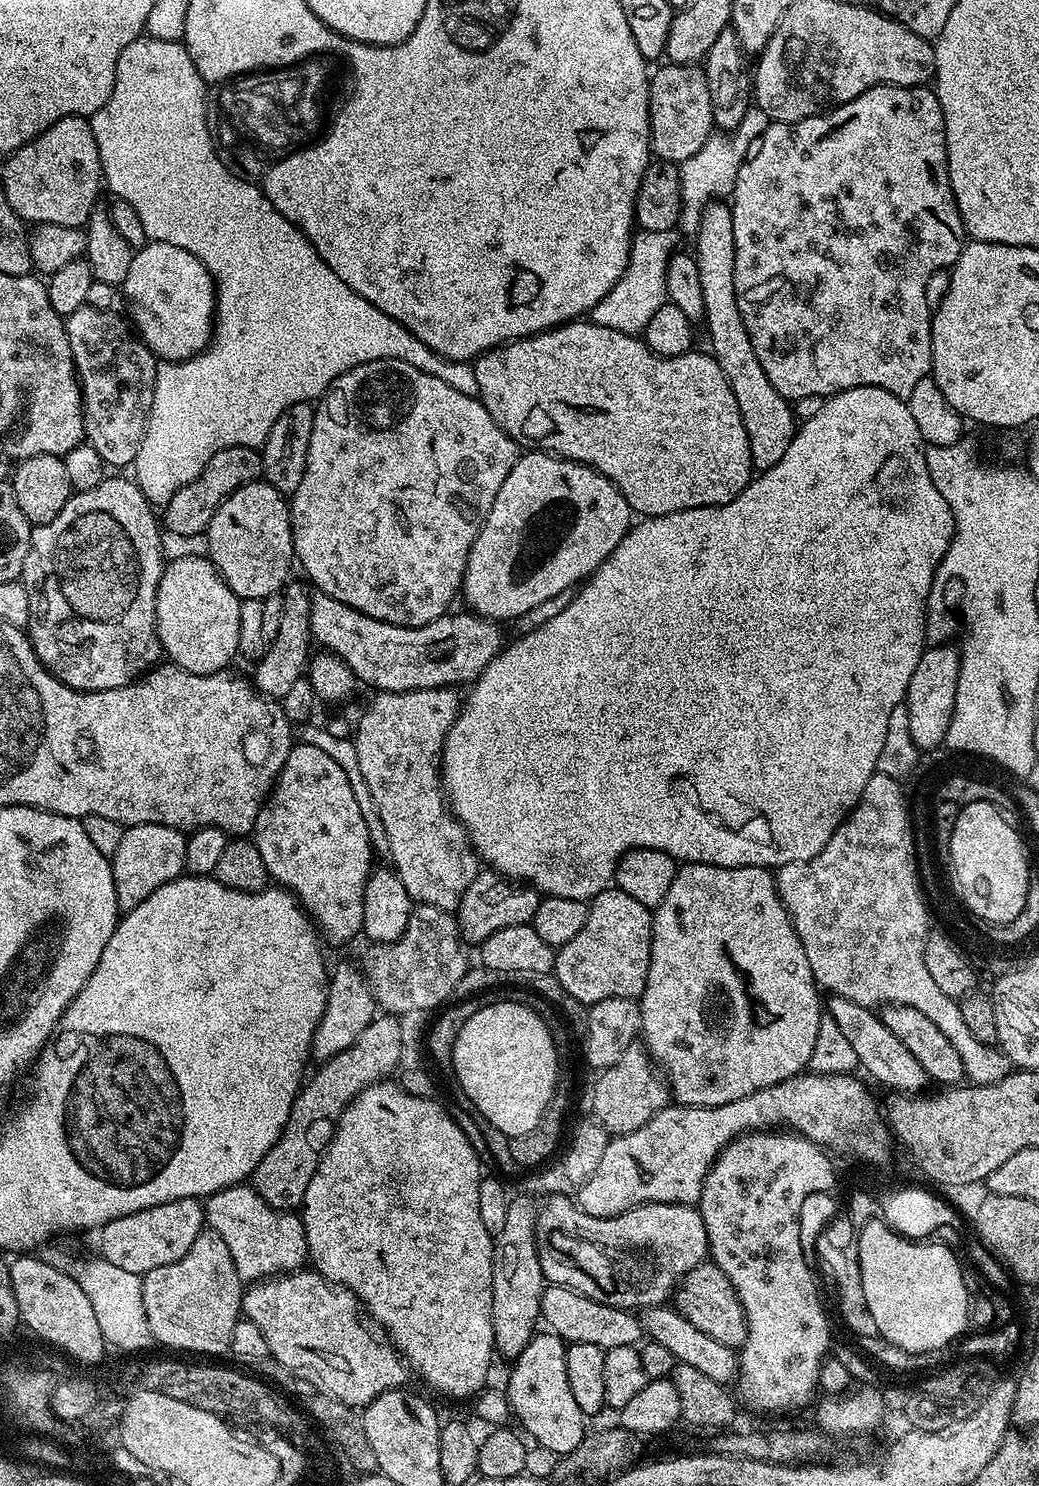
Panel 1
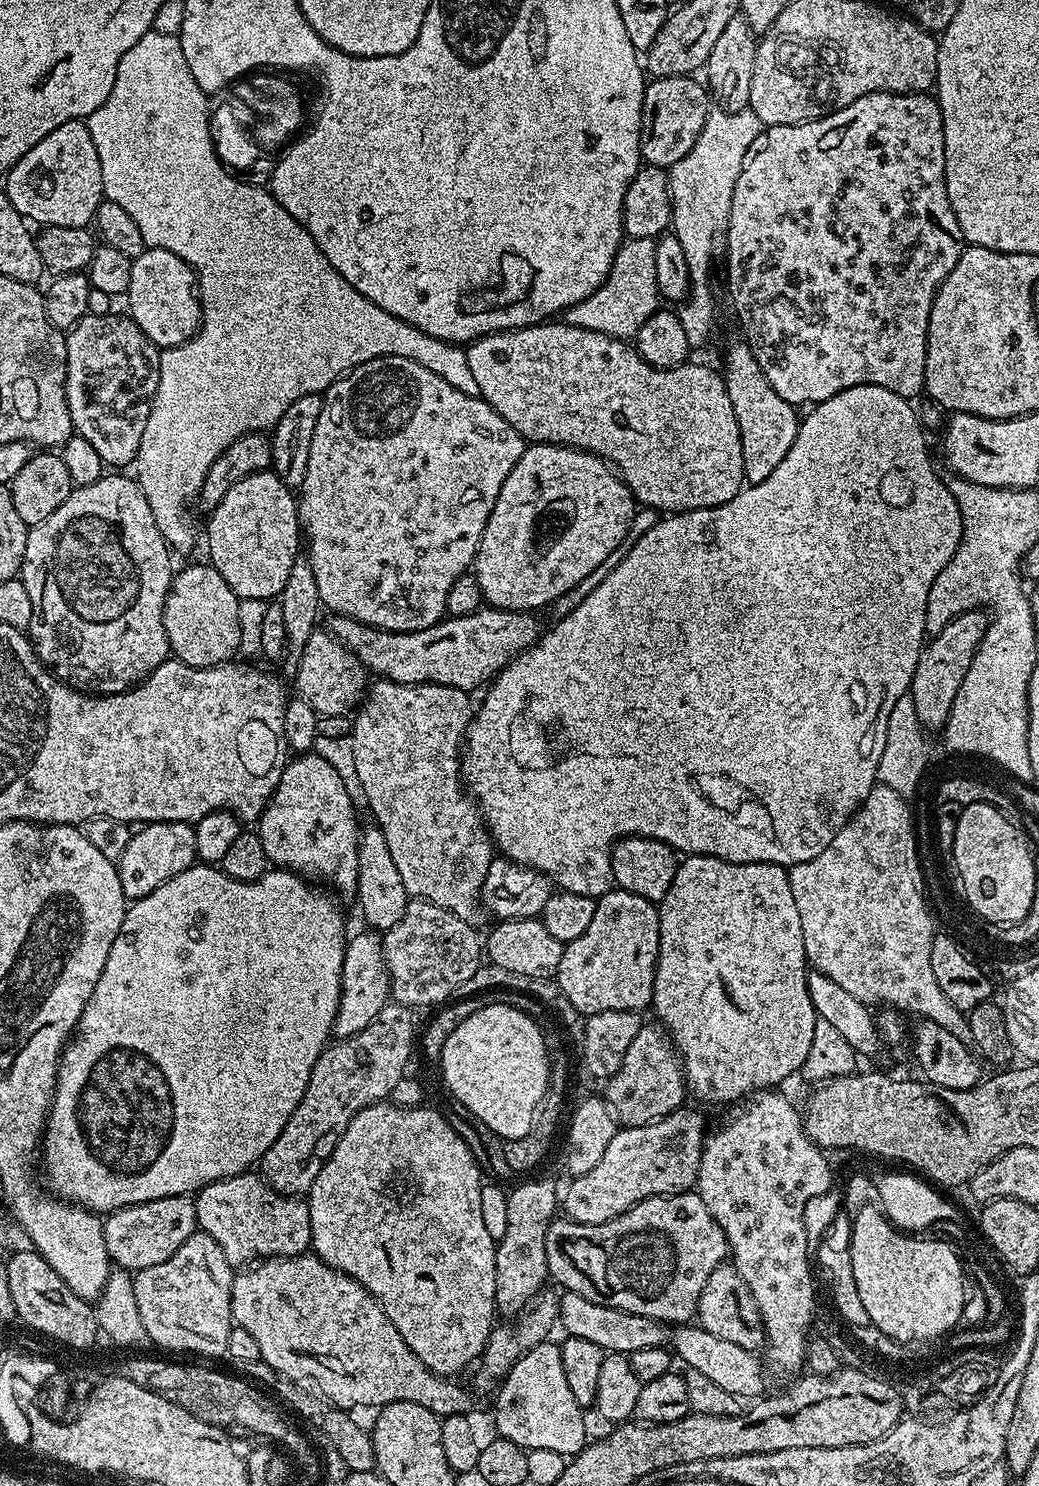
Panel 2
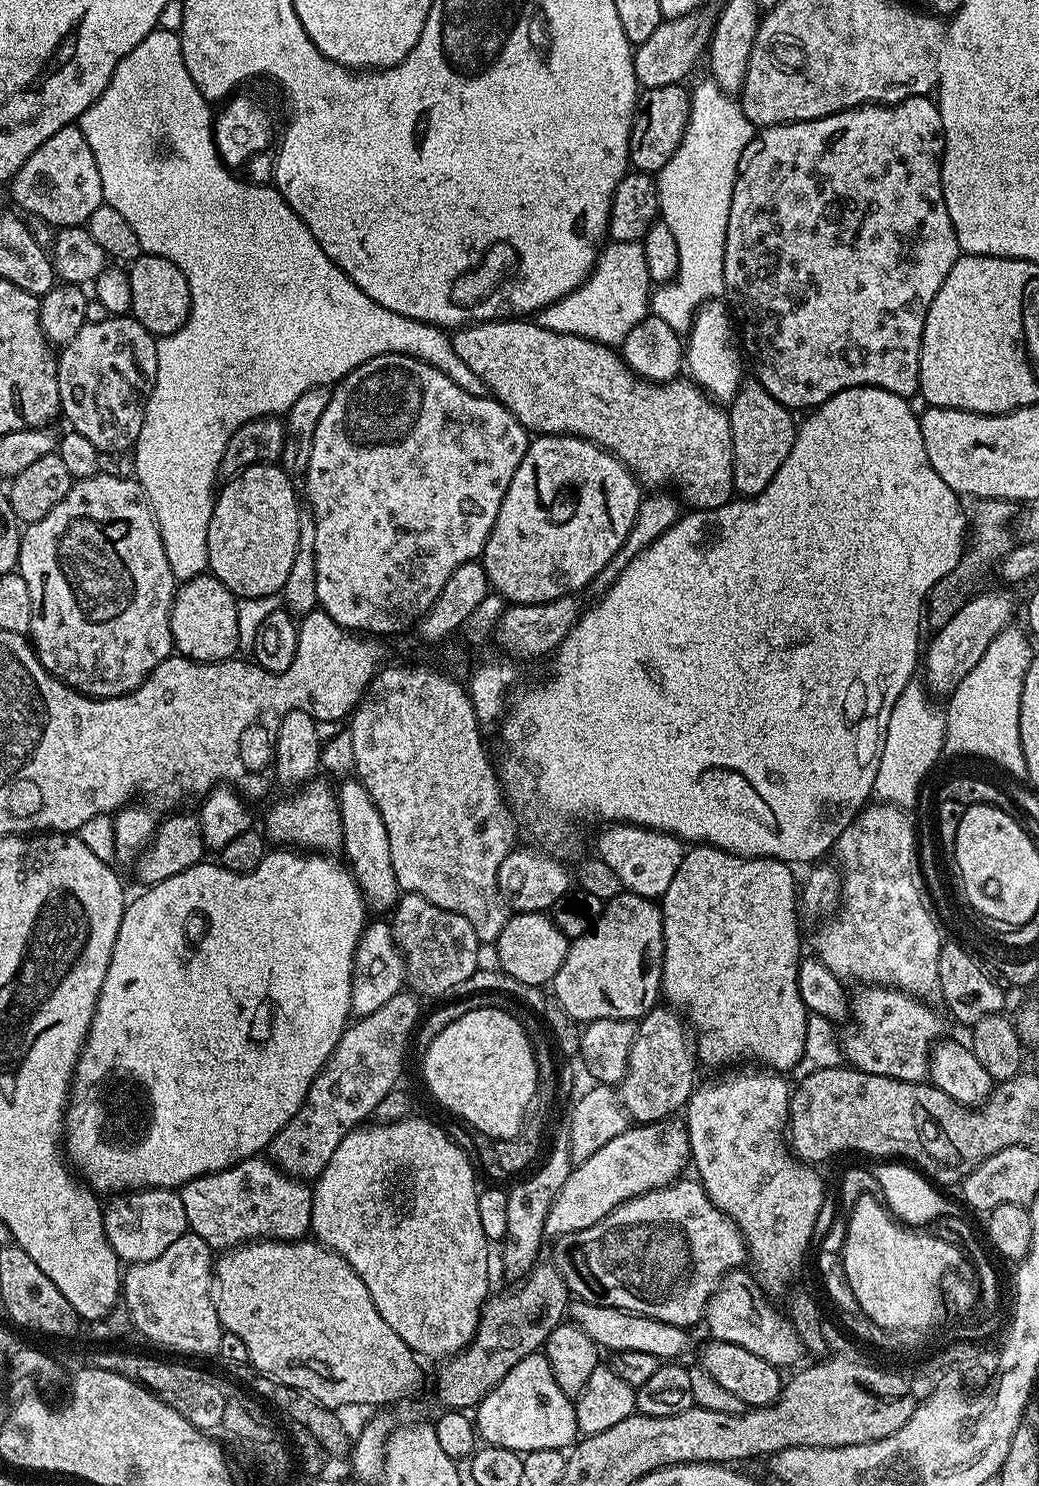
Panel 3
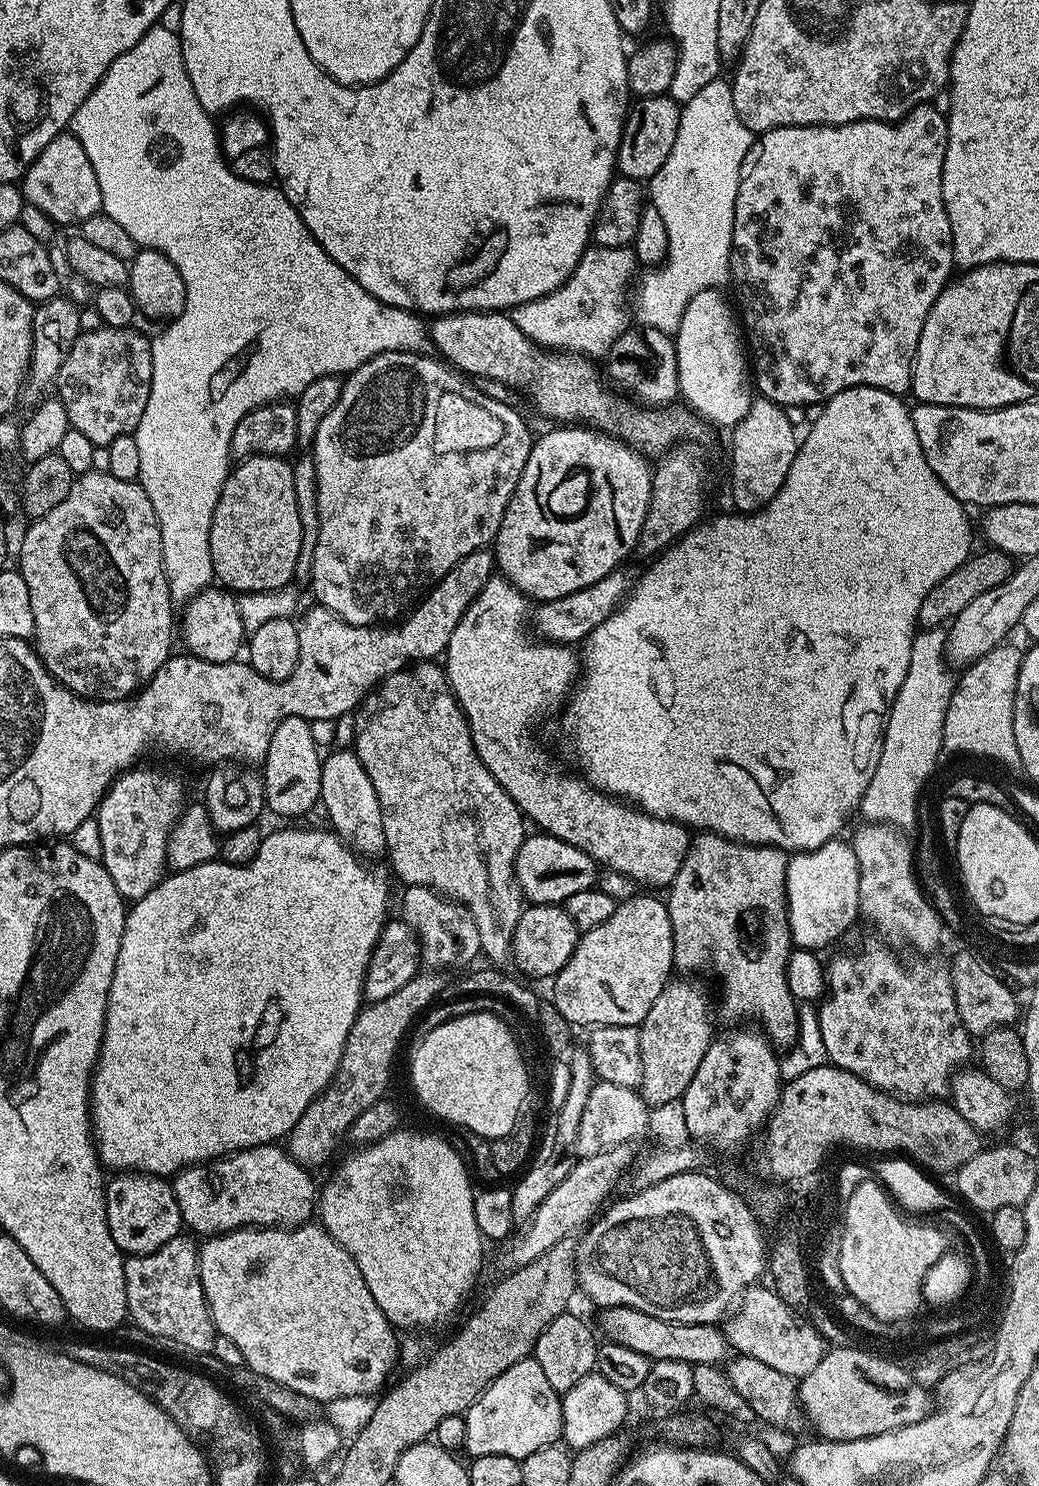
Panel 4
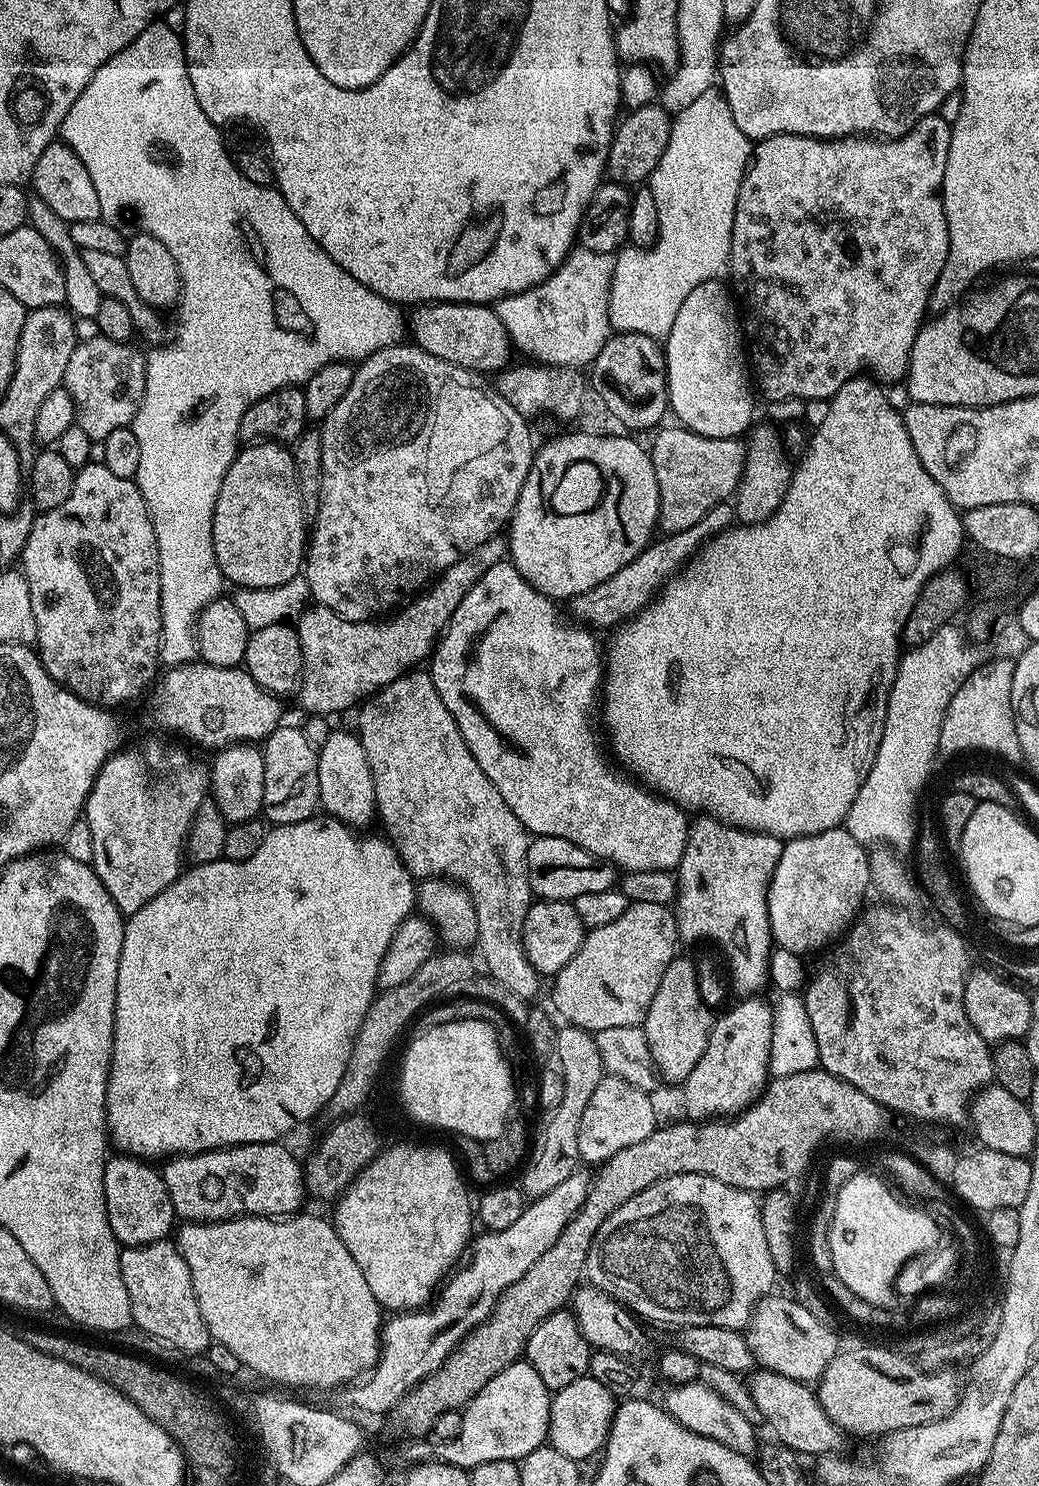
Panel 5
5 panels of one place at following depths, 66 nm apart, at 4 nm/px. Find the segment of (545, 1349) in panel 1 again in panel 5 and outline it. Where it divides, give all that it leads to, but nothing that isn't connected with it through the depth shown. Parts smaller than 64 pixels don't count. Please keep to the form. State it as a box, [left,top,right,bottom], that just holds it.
[437,1359,553,1470]

